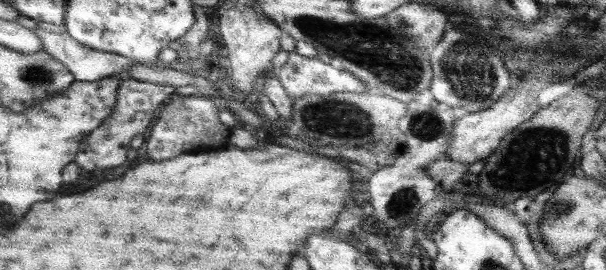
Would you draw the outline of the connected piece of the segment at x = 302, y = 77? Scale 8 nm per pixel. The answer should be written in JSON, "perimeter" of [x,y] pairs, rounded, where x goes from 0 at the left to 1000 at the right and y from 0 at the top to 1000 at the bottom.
{"perimeter":[[[475,193],[472,230],[460,252],[459,300],[479,370],[502,352],[538,359],[545,344],[597,344],[599,307],[568,252],[554,256],[525,215],[507,215]]]}

